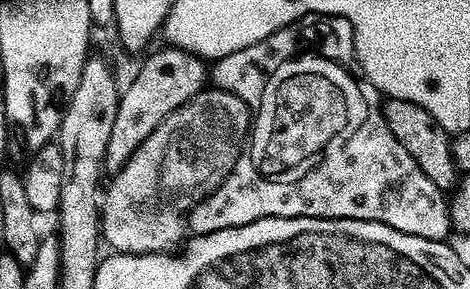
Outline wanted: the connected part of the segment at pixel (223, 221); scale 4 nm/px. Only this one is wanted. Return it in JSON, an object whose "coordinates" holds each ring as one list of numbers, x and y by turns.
{"coordinates":[[331,17,324,18,322,22,300,21,294,27,288,27,286,31,279,31,273,37,269,37,249,49,241,49,237,53,220,59,210,68,209,79,213,84,214,90,233,94,241,101,245,101,247,107,257,108,257,114,253,119,253,130,249,136,251,142,249,159,251,155,251,167,258,173,247,173,241,176,240,179,237,179,238,177,227,178,221,186,206,196,203,202,196,203,191,208,188,218,189,231,192,236,198,237,200,235,221,233,225,229,237,229,241,226,253,225,254,222,267,218,315,218,379,222,381,225,389,226,393,230,409,233,413,237,425,237,434,243,442,243,452,238,452,208,449,206,448,196,421,171,421,167,409,155,404,145,401,145,401,142,393,137,392,130,386,124,386,117,383,116,384,100,381,98,379,90,367,82,366,78,360,77,358,74,356,74,357,76,351,75,351,67,345,60,331,59,330,53,322,47,323,39,332,39,335,43,342,41,343,35,339,32,338,26,340,27,340,24]]}

